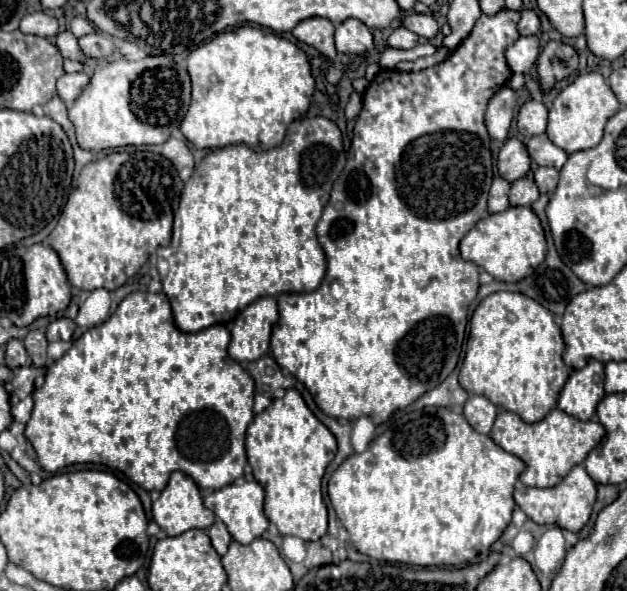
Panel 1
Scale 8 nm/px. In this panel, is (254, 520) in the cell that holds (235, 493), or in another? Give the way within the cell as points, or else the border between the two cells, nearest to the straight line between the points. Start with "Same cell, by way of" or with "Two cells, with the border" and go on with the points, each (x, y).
Same cell, by way of (243, 494), (255, 519)

